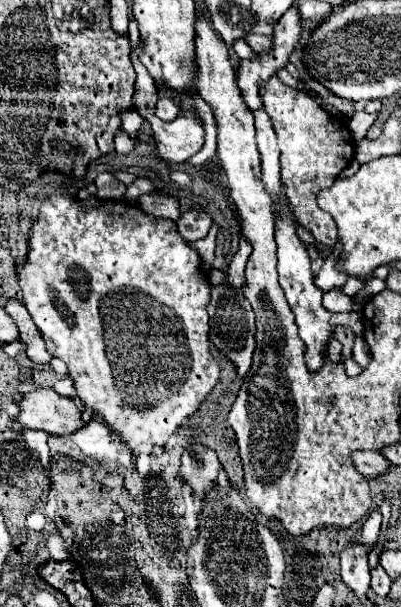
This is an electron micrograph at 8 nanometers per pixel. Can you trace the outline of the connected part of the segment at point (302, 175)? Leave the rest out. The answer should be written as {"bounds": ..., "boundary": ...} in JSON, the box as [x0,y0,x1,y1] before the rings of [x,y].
{"bounds":[261,75,355,247],"boundary":[[[273,75],[261,89],[261,98],[265,103],[265,111],[271,117],[271,125],[277,133],[279,149],[281,149],[281,181],[285,187],[285,195],[289,199],[289,207],[299,225],[307,227],[315,241],[327,247],[335,247],[337,243],[337,227],[333,225],[333,217],[321,211],[315,195],[333,185],[339,173],[349,165],[355,155],[355,141],[345,121],[329,115],[323,107],[319,107],[313,99],[297,93],[283,85],[283,81]]]}

